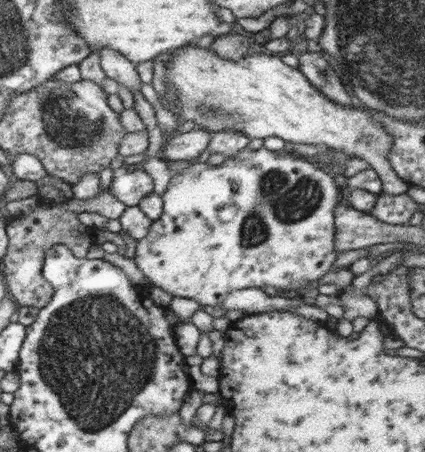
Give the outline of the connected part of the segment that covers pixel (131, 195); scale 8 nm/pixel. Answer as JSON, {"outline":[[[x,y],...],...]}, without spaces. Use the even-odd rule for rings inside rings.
{"outline":[[[125,164],[114,171],[110,192],[128,207],[139,206],[140,201],[155,190],[155,181],[143,169],[127,171]]]}

